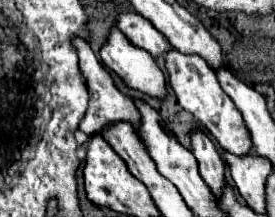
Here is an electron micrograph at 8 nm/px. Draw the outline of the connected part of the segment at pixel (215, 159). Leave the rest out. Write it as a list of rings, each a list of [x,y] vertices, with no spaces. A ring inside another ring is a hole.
[[[194,132],[192,134],[192,152],[198,160],[198,166],[200,166],[200,176],[204,178],[204,182],[210,186],[212,194],[216,198],[222,198],[222,192],[224,188],[228,186],[226,182],[226,162],[222,160],[216,144],[202,132]]]

